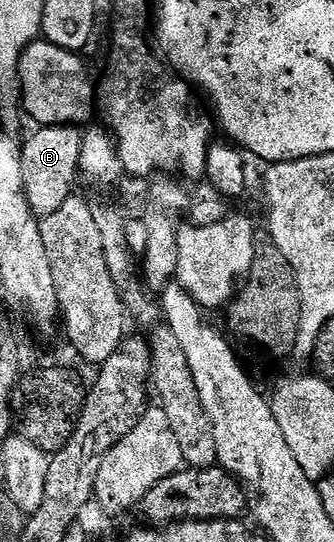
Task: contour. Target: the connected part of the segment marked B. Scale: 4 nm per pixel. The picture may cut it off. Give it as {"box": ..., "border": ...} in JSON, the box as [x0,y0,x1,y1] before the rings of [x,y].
{"box":[21,125,83,220],"border":[[[59,125],[59,126],[44,126],[42,128],[36,129],[36,134],[28,140],[27,143],[22,143],[21,146],[21,157],[23,159],[23,191],[25,196],[29,200],[29,208],[35,214],[35,217],[42,220],[50,216],[51,213],[57,212],[59,208],[73,195],[73,191],[76,189],[75,177],[81,174],[81,169],[79,167],[79,161],[81,160],[81,148],[83,147],[83,134],[81,133],[80,127],[78,125]]]}

